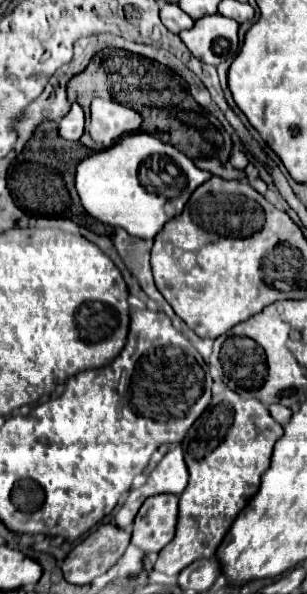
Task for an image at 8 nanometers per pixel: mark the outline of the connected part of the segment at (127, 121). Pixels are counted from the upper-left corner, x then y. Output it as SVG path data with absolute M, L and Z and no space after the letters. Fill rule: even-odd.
M93 99L91 101L91 123L89 133L93 141L101 143L103 147L113 145L121 135L137 131L141 125L141 115L133 109L117 105L115 101Z

